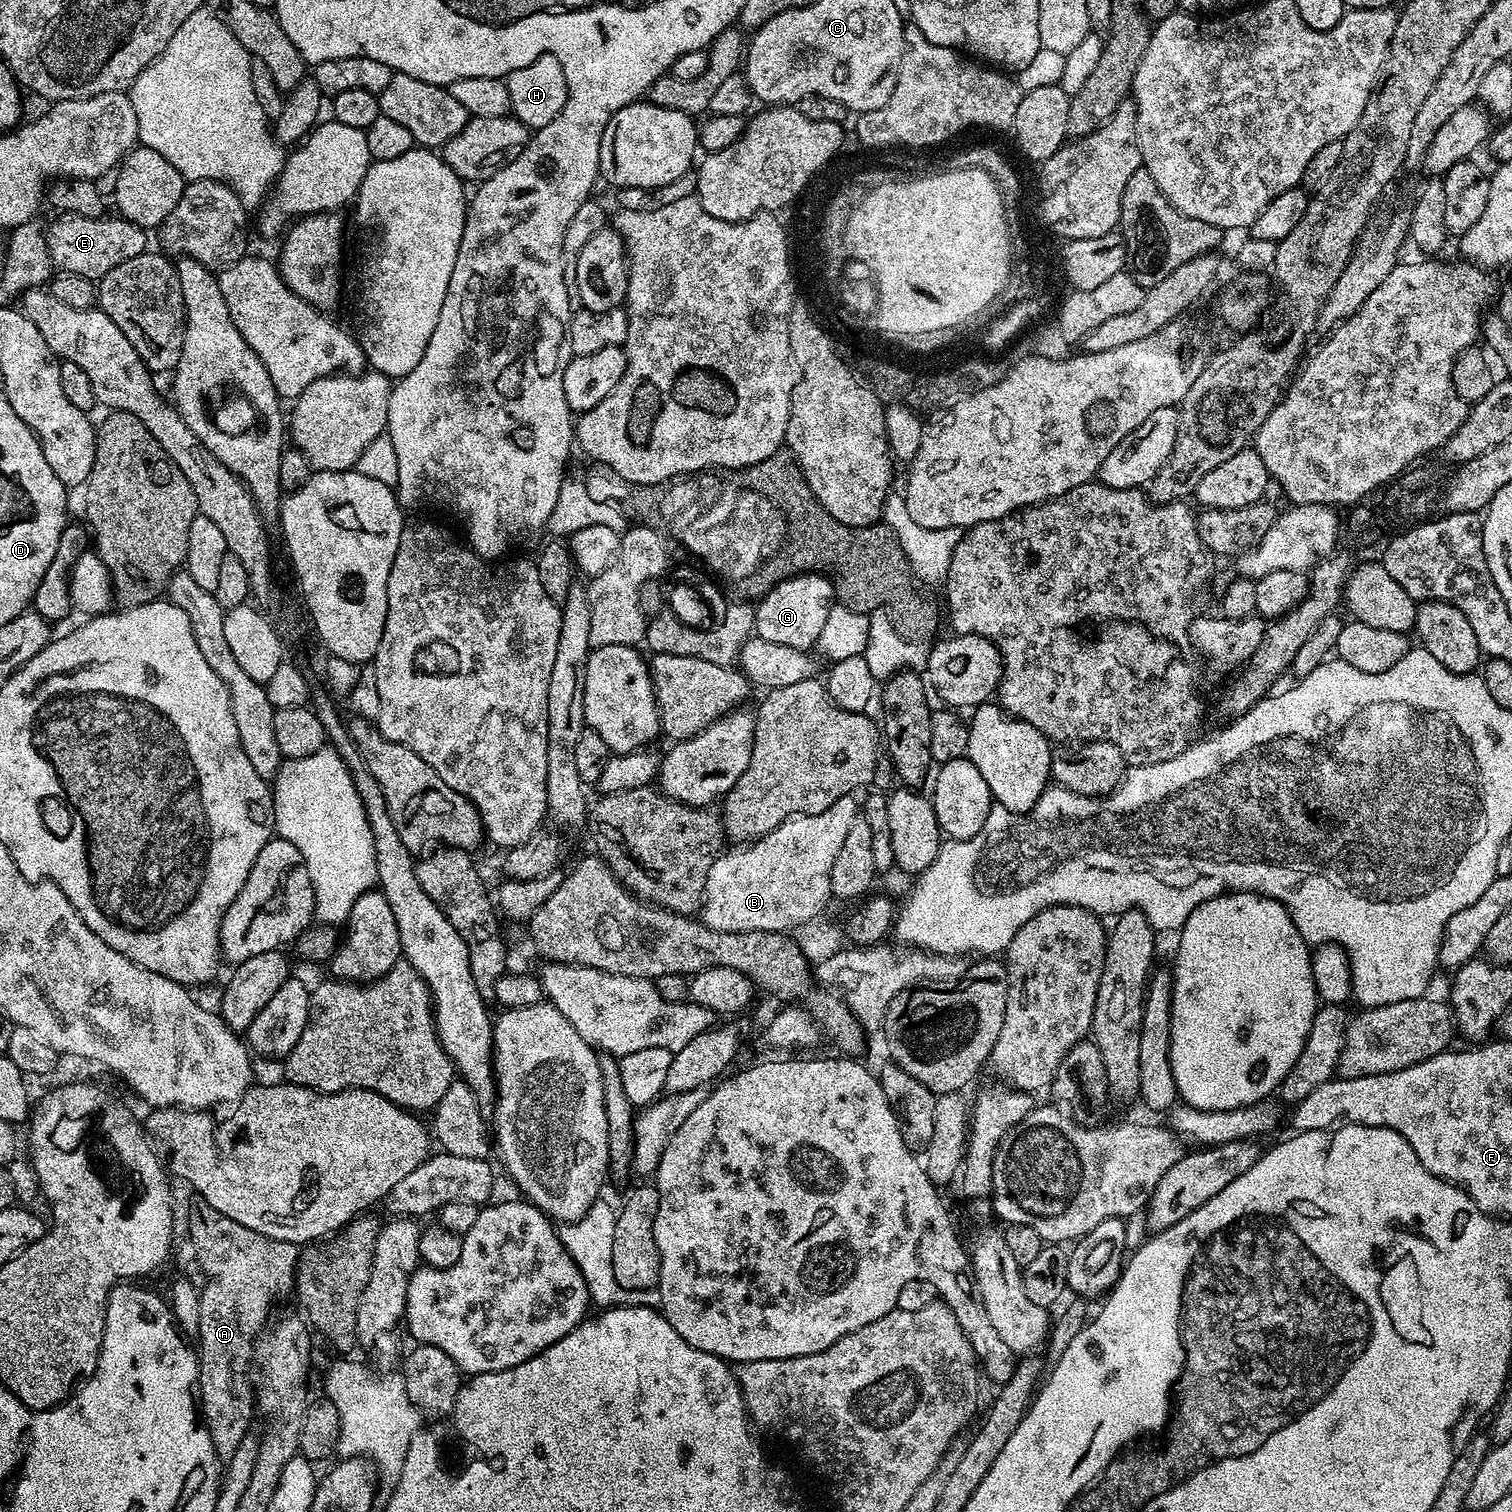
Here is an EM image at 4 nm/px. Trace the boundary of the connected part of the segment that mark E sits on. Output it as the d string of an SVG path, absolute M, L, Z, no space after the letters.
M63 213L56 218L52 225L47 225L46 231L52 267L57 273L78 274L82 278L96 282L101 276L110 274L114 266L122 266L122 262L127 262L129 258L149 251L149 233L119 214L86 218L76 213Z

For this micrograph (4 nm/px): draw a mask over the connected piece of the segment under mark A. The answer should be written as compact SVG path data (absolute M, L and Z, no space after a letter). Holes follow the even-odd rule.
M203 1202L197 1205L192 1212L192 1217L188 1220L188 1228L192 1231L193 1242L200 1244L196 1248L196 1260L200 1263L201 1270L212 1275L208 1280L208 1285L205 1288L203 1286L199 1293L201 1324L198 1335L198 1342L200 1342L200 1348L198 1347L198 1412L202 1417L204 1428L210 1434L210 1442L214 1442L217 1457L227 1462L234 1454L234 1450L238 1450L242 1438L250 1435L251 1428L248 1427L252 1424L252 1412L254 1416L256 1408L252 1373L254 1341L269 1323L268 1311L271 1310L276 1296L284 1296L287 1292L289 1295L293 1291L296 1265L301 1249L290 1242L271 1240L265 1236L259 1236L256 1232L249 1232L241 1224L233 1224L230 1218L226 1218L226 1214L214 1210L214 1206ZM227 1248L232 1251L232 1260L220 1260L219 1252L224 1252Z

